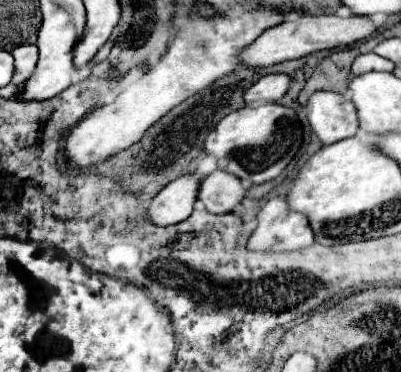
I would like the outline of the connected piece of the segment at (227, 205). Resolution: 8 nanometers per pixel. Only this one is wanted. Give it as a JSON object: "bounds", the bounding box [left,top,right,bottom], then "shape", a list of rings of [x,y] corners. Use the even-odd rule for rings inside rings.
{"bounds":[197,171,245,213],"shape":[[[211,171],[199,183],[197,199],[211,213],[229,213],[235,205],[245,197],[245,185],[235,175],[227,175],[227,171]]]}

